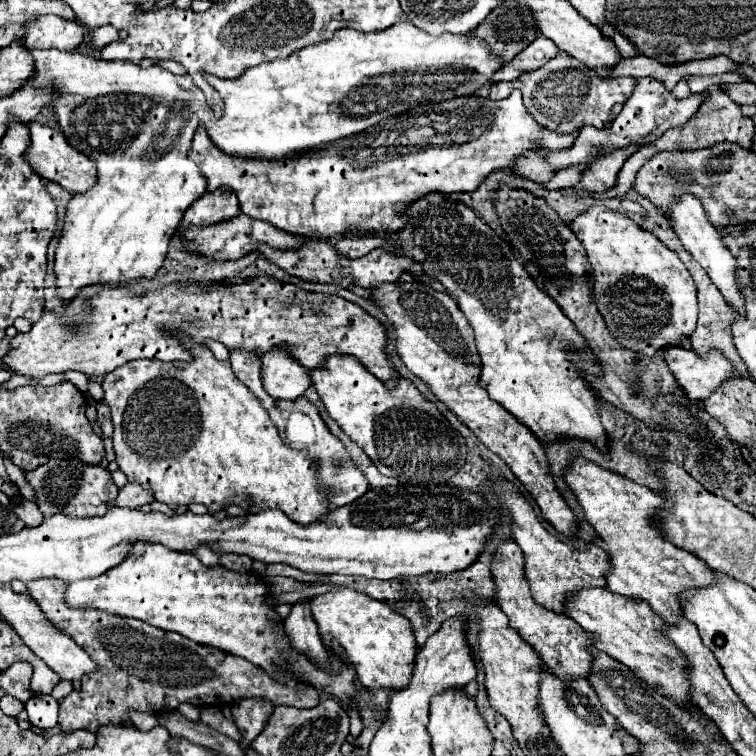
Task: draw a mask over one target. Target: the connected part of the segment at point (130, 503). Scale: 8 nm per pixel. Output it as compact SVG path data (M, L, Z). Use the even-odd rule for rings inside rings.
M128 482L120 492L118 496L110 502L110 506L126 506L126 508L142 508L144 504L150 504L154 498L152 494L140 486L140 484L134 484L134 482Z

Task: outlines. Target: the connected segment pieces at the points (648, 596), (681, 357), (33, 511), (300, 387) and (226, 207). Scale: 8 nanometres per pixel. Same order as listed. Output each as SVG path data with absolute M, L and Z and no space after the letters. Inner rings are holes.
M572 458L562 476L610 556L610 568L606 572L608 590L648 602L650 608L666 622L678 620L682 616L678 592L710 584L712 576L710 568L702 560L674 546L652 528L650 516L662 508L662 498L650 492L650 488L610 472L588 458Z
M672 346L666 352L666 362L692 400L706 400L724 382L738 376L734 364L720 350L698 354L682 346Z
M20 498L20 500L14 504L12 510L14 510L16 518L20 518L20 520L22 520L26 526L30 526L30 528L42 524L42 520L44 520L44 516L42 516L40 510L36 508L36 504L30 502L30 500L26 500L26 498Z
M270 350L262 356L262 382L274 398L302 396L310 386L308 370L302 368L286 350Z
M222 190L206 192L184 212L182 228L186 230L190 226L210 226L222 220L226 222L238 216L238 212L240 212L240 206L234 192L228 192L228 190L224 194Z

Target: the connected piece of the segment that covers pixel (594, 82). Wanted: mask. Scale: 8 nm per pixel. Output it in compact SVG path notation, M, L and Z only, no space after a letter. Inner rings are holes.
M558 54L556 60L544 64L542 68L538 68L534 72L526 72L512 82L494 82L490 86L492 88L490 98L500 100L500 96L508 96L514 88L518 88L522 92L524 106L534 114L538 124L544 124L546 128L550 128L554 132L572 132L586 124L596 126L596 128L606 128L612 106L616 102L620 102L620 104L626 102L626 98L632 94L632 90L636 86L636 78L630 78L630 76L626 76L626 78L580 76L578 72L570 72L570 68L574 70L574 60L570 56Z

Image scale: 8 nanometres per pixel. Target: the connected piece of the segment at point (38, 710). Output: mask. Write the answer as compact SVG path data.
M32 696L24 708L30 722L38 728L52 728L58 722L58 700L52 696Z

